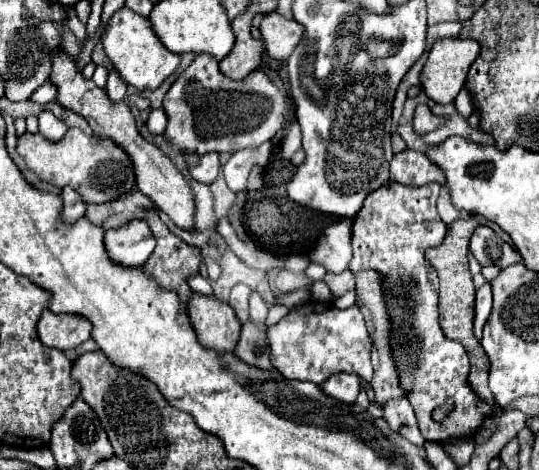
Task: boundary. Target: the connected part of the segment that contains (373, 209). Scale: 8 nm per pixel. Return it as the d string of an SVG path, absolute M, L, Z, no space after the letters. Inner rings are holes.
M388 182L372 192L352 224L354 256L350 260L352 272L378 270L388 280L386 294L394 322L392 338L400 382L410 392L408 400L416 412L422 436L438 444L472 436L490 414L490 408L468 386L470 362L466 350L458 342L444 338L438 326L438 276L426 262L424 252L440 246L446 236L446 224L436 212L440 188L438 182L422 188ZM446 400L454 402L454 410L442 422L436 422L432 412Z

